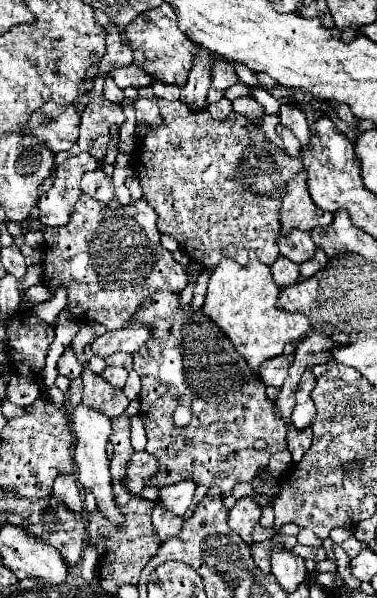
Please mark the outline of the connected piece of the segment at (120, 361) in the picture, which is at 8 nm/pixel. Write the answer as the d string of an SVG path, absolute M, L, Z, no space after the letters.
M115 352L113 356L105 358L105 362L107 362L109 366L123 366L125 370L131 370L131 368L133 368L131 354L127 354L127 352Z

